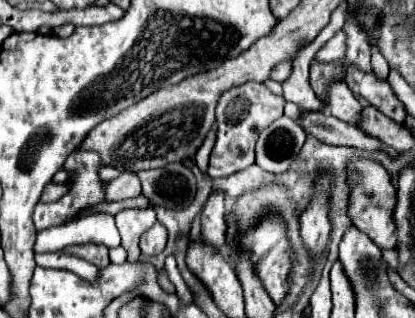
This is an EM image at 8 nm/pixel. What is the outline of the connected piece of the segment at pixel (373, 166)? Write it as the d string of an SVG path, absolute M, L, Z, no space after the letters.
M353 161L349 163L349 185L351 185L351 207L349 215L353 219L353 225L367 233L377 247L381 249L395 249L397 237L395 237L395 223L393 223L393 209L397 203L395 187L391 185L389 173L375 161Z

